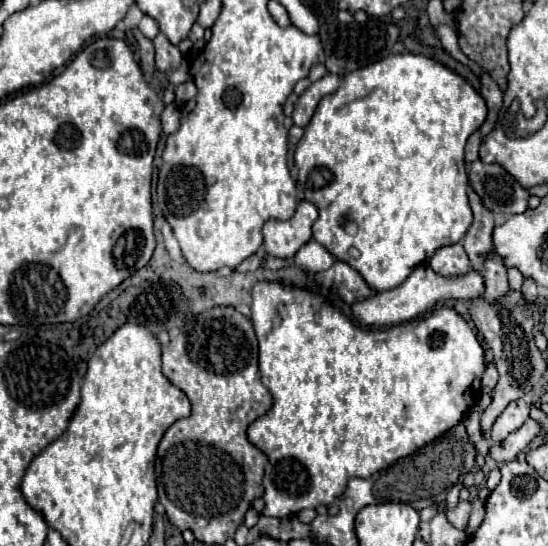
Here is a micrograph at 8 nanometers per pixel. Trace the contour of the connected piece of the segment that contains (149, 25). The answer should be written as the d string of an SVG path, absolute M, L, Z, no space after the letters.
M144 16L142 22L138 24L138 28L140 28L140 32L142 32L146 38L152 38L152 32L160 32L160 30L158 30L158 22L156 22L154 18L150 18L150 16Z

